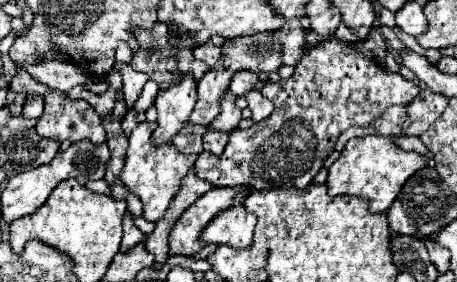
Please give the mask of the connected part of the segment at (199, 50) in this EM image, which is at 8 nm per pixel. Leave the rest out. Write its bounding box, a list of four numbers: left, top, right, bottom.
[194,43,220,67]

